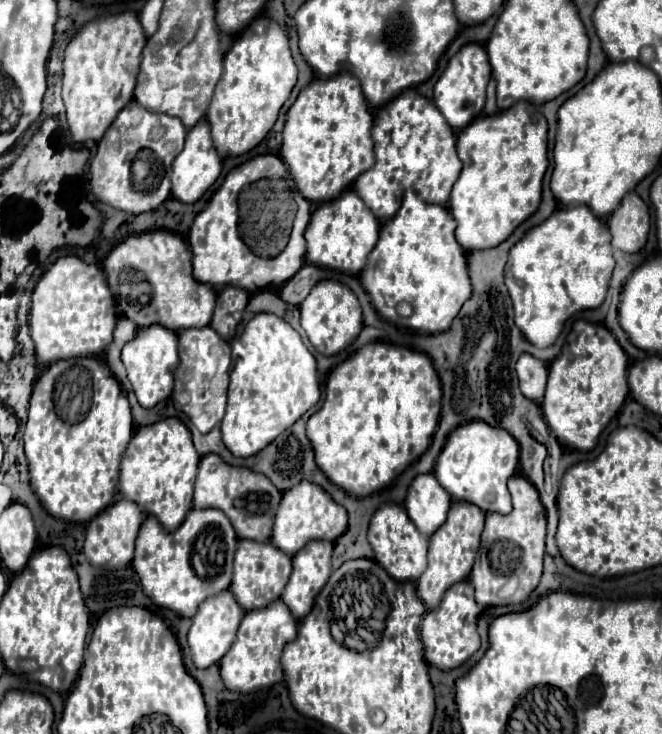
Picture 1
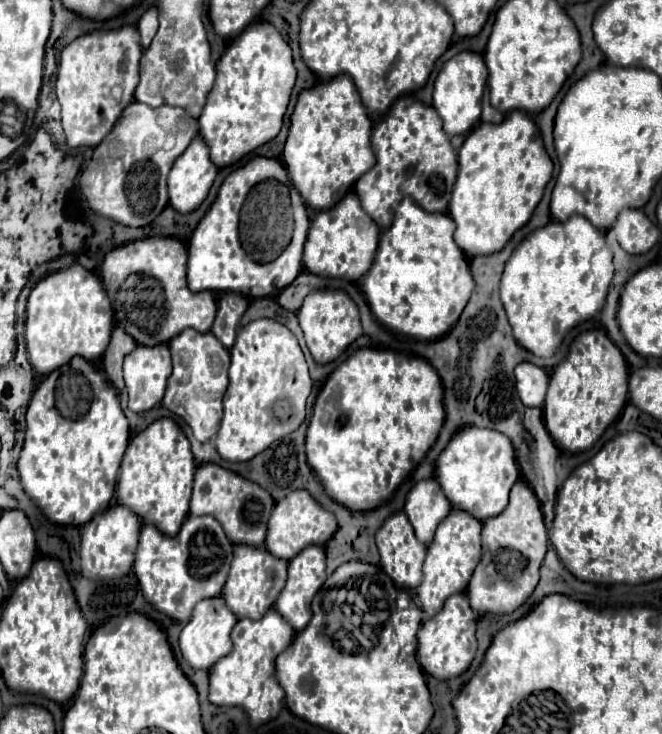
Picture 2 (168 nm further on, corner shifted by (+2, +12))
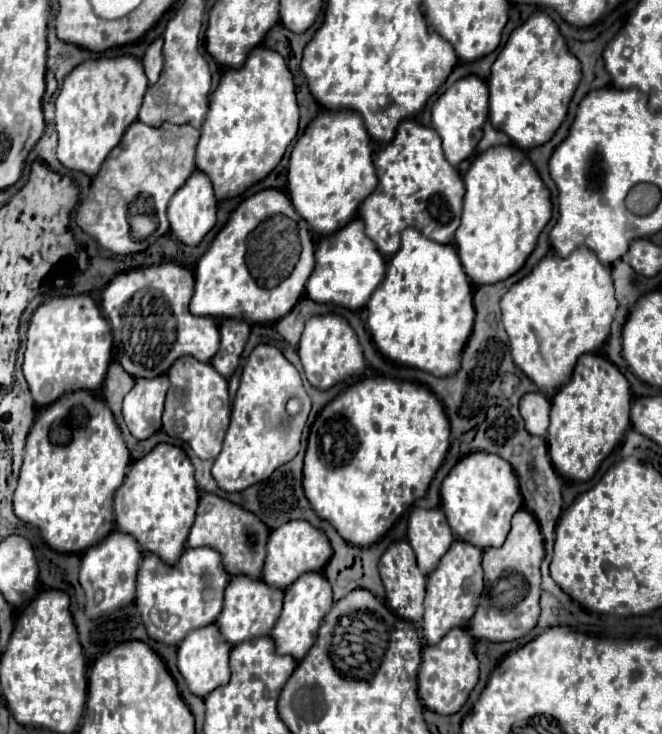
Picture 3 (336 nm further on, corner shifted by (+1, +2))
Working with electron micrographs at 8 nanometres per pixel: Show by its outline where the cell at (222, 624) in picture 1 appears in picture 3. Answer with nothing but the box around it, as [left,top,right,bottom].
[178,624,230,698]

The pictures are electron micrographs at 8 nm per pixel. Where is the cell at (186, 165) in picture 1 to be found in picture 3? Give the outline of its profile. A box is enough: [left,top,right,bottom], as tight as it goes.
[168,172,216,246]

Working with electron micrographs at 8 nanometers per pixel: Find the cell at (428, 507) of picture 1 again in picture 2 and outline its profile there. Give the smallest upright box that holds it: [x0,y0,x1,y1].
[403,478,451,544]

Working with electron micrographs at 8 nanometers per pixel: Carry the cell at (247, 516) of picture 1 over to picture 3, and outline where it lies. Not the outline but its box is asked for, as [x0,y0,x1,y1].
[188,494,270,578]

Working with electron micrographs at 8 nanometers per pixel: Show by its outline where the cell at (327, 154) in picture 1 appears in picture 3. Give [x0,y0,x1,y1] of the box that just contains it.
[288,110,378,236]

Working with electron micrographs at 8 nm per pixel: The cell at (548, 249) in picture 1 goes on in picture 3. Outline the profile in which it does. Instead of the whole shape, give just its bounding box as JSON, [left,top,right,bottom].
[502,250,616,390]

